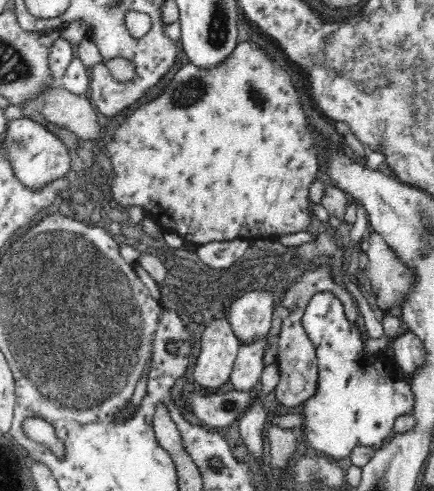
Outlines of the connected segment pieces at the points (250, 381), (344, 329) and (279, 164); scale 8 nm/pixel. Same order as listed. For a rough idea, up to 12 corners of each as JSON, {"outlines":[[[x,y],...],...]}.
{"outlines":[[[266,334],[240,340],[230,382],[252,391],[264,370]],[[317,292],[302,316],[317,395],[307,446],[341,463],[377,451],[411,415],[411,385],[366,354],[342,301]],[[242,36],[105,144],[194,246],[310,230],[322,148]]]}

